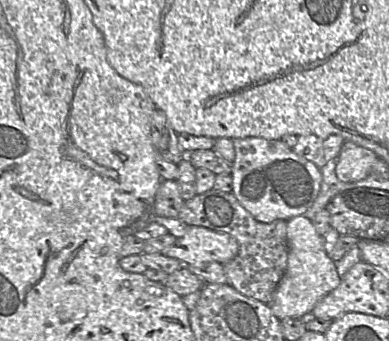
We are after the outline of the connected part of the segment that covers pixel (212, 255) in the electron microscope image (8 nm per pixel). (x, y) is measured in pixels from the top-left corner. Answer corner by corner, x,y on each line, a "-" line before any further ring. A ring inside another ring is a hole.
188,226
186,233
176,238
175,243
164,248
161,253
192,267
214,261
224,265
232,260
238,251
239,244
233,236
205,227

